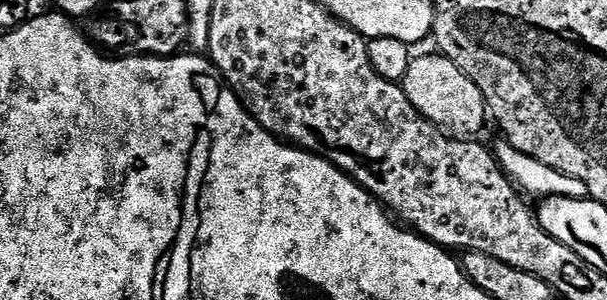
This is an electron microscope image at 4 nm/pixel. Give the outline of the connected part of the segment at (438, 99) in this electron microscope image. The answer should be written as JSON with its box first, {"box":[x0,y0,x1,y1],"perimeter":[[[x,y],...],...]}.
{"box":[403,56,487,139],"perimeter":[[[414,56],[403,78],[405,98],[426,121],[457,139],[473,139],[487,121],[485,96],[473,82],[470,74],[456,65],[450,57]]]}

